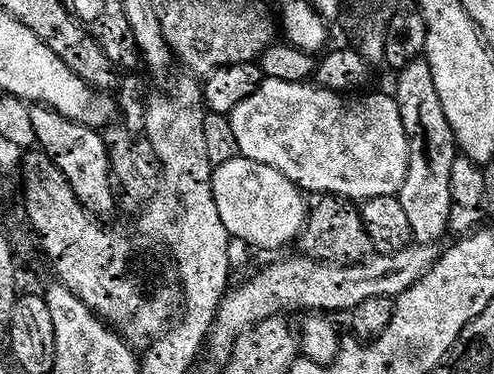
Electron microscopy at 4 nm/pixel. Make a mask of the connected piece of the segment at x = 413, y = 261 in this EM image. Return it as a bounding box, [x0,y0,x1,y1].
[212,245,437,335]

